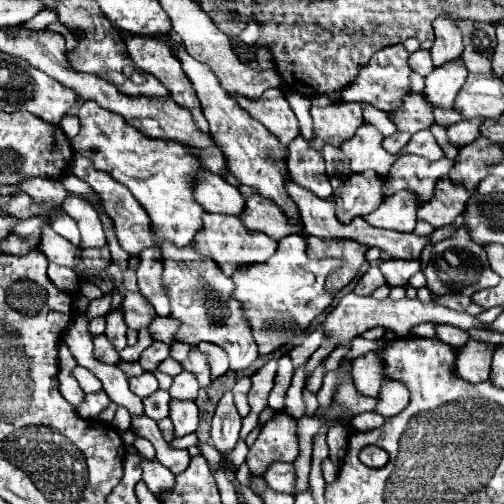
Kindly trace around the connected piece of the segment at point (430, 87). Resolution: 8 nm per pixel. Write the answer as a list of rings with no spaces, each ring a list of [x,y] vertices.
[[[456,59],[452,63],[446,63],[438,69],[434,69],[424,83],[422,89],[422,97],[430,107],[442,107],[442,109],[450,109],[458,91],[462,89],[464,81],[466,81],[466,67],[462,59]]]

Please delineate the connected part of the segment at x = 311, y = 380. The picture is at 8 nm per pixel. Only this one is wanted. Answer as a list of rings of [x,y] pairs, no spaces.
[[[324,361],[318,365],[312,375],[307,379],[305,387],[312,393],[316,394],[323,383],[324,378]]]

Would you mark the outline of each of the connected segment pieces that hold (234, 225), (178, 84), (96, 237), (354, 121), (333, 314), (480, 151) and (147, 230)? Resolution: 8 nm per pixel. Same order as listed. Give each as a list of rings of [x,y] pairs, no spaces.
[[[204,213],[202,217],[204,225],[200,229],[200,233],[194,237],[194,249],[198,255],[206,257],[206,259],[212,259],[222,271],[224,275],[232,277],[234,269],[238,265],[248,265],[248,263],[258,263],[258,261],[264,261],[268,259],[270,255],[276,253],[276,247],[278,243],[274,239],[270,239],[268,235],[264,233],[258,233],[258,231],[250,231],[246,229],[238,217],[232,217],[232,215],[216,215],[216,213]]]
[[[130,37],[130,39],[126,41],[126,49],[128,49],[128,55],[130,55],[134,67],[140,69],[140,71],[152,73],[152,75],[168,89],[170,97],[172,97],[180,107],[186,107],[186,109],[192,113],[192,117],[194,117],[194,121],[196,121],[196,127],[198,127],[202,133],[208,133],[208,121],[206,121],[204,115],[202,115],[202,109],[200,109],[200,101],[198,101],[198,97],[196,97],[196,91],[194,91],[190,79],[184,75],[184,69],[180,67],[180,61],[178,61],[176,55],[170,51],[170,47],[164,45],[164,43],[160,43],[160,41],[156,41],[156,39]]]
[[[68,195],[60,209],[64,209],[78,223],[78,229],[80,229],[80,235],[82,235],[82,241],[78,245],[80,249],[104,247],[106,245],[102,221],[100,221],[96,209],[88,201],[84,201],[78,195]]]
[[[334,103],[330,107],[312,107],[314,137],[308,141],[312,149],[322,151],[324,145],[340,147],[344,141],[352,139],[356,129],[364,123],[360,103]]]
[[[348,293],[340,299],[340,303],[336,305],[336,309],[332,309],[324,321],[324,335],[334,339],[334,343],[340,347],[340,345],[348,345],[354,337],[362,335],[366,329],[370,327],[388,327],[392,329],[396,335],[404,337],[408,335],[408,329],[418,325],[418,323],[424,323],[424,321],[430,321],[430,323],[450,323],[450,325],[456,325],[460,329],[488,329],[488,323],[482,323],[478,321],[476,317],[468,315],[468,313],[458,313],[458,311],[452,311],[444,305],[436,305],[436,303],[422,303],[418,299],[400,299],[400,301],[392,301],[390,297],[378,301],[374,297],[360,297],[360,295],[354,295],[354,293]]]
[[[484,137],[476,139],[476,143],[470,143],[468,147],[462,147],[456,157],[456,167],[450,171],[452,183],[474,191],[478,183],[488,175],[488,167],[500,161],[500,155],[502,149],[496,147],[496,143],[488,143]]]
[[[74,153],[74,161],[72,161],[72,173],[80,179],[84,179],[102,199],[102,205],[104,205],[104,211],[108,213],[108,217],[114,221],[114,229],[116,229],[116,237],[118,237],[118,243],[124,251],[128,251],[130,255],[138,255],[142,249],[146,247],[152,247],[156,245],[156,237],[154,237],[154,231],[152,231],[152,225],[150,225],[150,219],[144,211],[144,207],[140,207],[140,203],[136,203],[134,195],[122,185],[122,183],[116,183],[108,173],[104,171],[96,171],[92,167],[92,161],[90,159],[84,159],[80,153]]]

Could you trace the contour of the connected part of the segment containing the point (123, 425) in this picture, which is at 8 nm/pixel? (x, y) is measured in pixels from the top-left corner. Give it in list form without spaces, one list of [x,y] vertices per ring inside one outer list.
[[[118,407],[116,409],[116,415],[114,415],[114,421],[112,425],[118,429],[118,431],[128,431],[128,427],[132,425],[132,419],[128,415],[128,411],[124,407]]]

